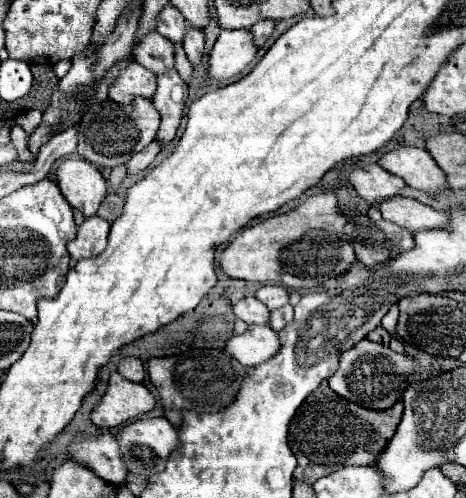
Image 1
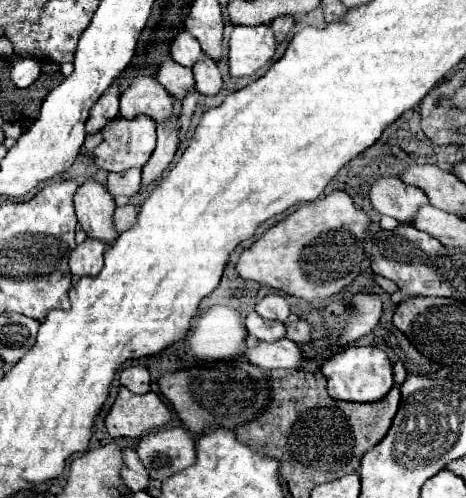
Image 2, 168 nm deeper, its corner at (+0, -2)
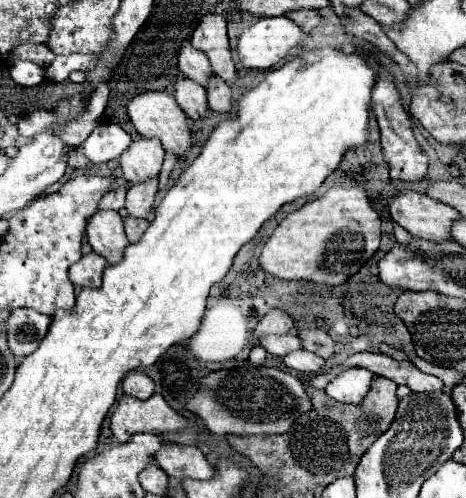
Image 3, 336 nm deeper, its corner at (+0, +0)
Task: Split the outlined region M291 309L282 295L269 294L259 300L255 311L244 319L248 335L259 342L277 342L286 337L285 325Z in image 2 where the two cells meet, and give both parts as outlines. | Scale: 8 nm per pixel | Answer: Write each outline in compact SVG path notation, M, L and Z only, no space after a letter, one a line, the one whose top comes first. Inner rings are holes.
M270 293L259 300L256 304L255 312L258 313L261 318L275 320L286 324L286 320L290 316L291 309L286 298L282 295Z
M255 311L247 314L244 319L248 335L253 336L259 342L277 342L286 337L285 323L261 318Z

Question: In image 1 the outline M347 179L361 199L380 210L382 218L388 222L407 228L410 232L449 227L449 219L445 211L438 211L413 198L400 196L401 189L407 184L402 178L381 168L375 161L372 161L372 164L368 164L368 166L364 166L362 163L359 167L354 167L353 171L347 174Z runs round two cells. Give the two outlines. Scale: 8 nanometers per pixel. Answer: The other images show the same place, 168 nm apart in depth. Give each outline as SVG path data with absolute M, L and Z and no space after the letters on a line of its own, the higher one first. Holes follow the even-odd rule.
M375 161L368 166L362 163L359 167L354 167L353 171L347 174L347 179L354 191L365 202L369 202L369 205L399 196L401 189L407 186L402 178L384 170Z
M393 196L373 205L380 210L384 220L407 228L410 232L449 227L445 211L435 210L410 197Z

